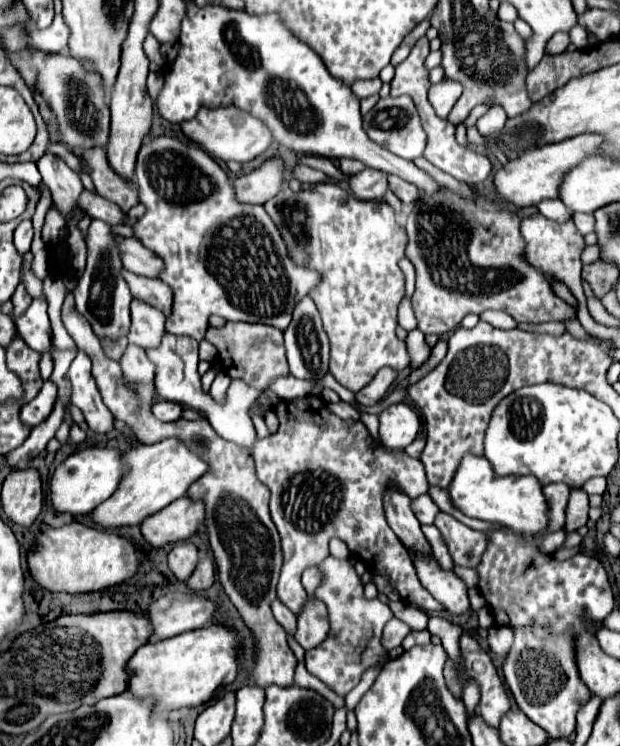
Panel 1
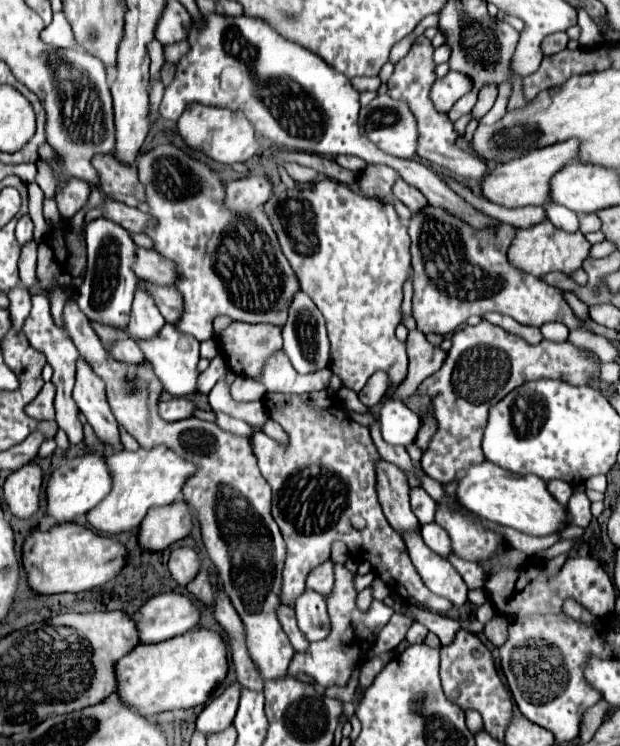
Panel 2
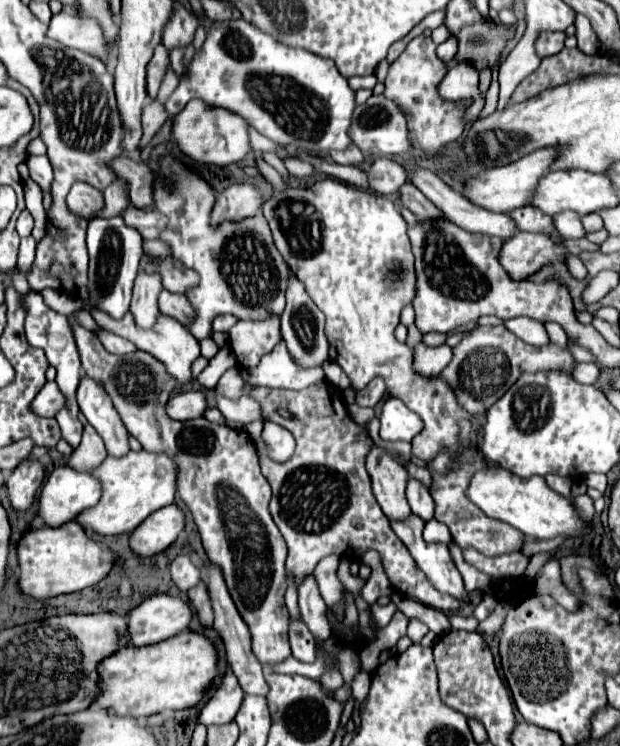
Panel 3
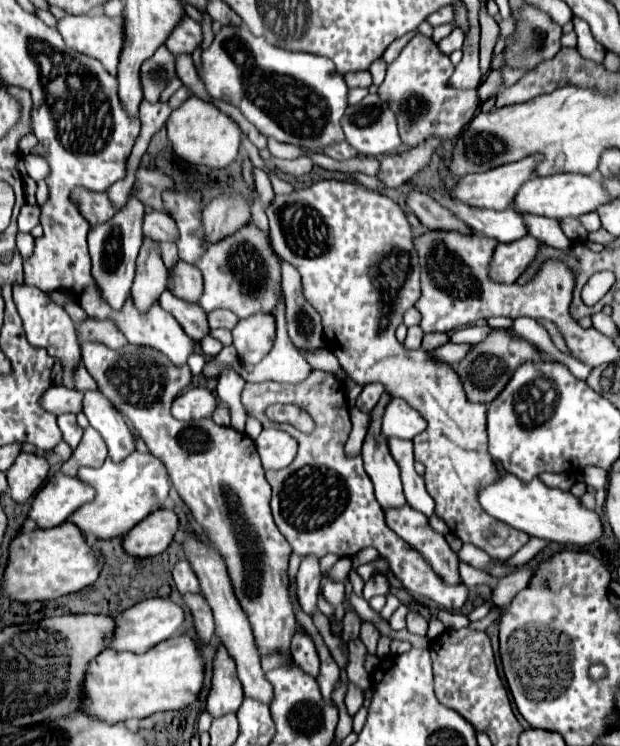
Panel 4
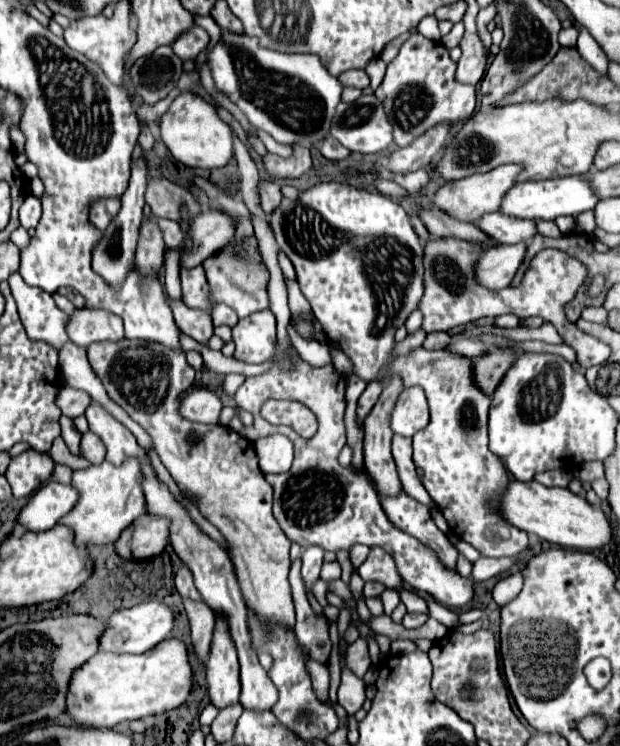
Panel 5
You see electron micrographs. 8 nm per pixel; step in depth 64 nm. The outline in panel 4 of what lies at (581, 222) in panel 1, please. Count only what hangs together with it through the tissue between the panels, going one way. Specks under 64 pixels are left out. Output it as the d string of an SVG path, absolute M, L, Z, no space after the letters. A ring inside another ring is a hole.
M588 212L588 214L582 214L578 218L582 222L582 226L588 230L588 232L596 232L600 228L600 218L596 212Z

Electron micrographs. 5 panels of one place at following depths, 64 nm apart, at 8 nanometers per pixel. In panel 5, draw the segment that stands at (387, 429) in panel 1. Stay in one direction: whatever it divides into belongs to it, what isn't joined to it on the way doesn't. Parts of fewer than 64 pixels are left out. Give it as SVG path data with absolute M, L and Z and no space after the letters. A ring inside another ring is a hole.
M406 388L392 412L392 430L400 436L414 436L428 424L428 404L422 388Z

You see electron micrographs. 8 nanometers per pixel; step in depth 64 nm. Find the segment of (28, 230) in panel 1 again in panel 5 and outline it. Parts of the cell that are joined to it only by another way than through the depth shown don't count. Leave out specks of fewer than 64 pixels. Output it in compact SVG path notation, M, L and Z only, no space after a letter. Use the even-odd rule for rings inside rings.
M28 194L24 204L20 206L20 224L24 228L36 228L38 220L40 220L42 208L40 208L40 200L34 194Z

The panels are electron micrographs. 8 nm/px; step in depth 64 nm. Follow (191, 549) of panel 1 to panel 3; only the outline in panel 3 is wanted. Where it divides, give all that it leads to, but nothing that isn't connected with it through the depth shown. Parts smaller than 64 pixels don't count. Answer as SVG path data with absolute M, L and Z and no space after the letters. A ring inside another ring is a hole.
M180 554L176 560L172 560L170 572L172 572L174 584L182 592L188 592L190 588L194 588L194 584L198 584L202 580L200 568L192 562L192 558L188 554Z

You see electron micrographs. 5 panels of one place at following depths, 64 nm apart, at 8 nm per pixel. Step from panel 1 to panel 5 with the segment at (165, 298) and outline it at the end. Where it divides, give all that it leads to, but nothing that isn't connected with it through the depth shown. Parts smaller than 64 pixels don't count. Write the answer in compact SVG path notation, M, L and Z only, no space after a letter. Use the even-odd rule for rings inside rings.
M170 300L170 308L174 312L174 322L178 324L178 328L196 342L206 346L206 340L210 340L210 336L214 334L210 314L200 310L190 310L184 302L176 302L176 300Z

